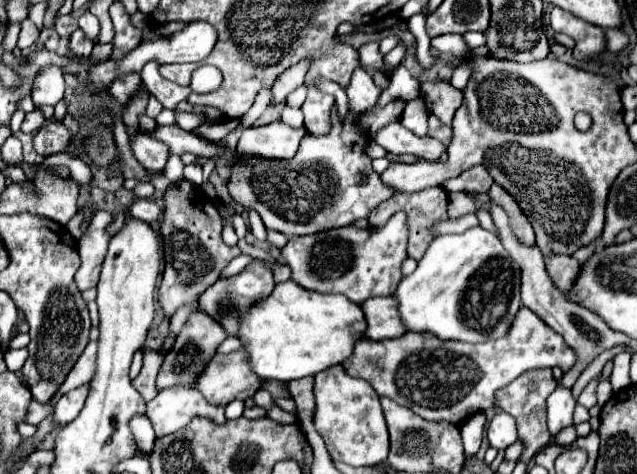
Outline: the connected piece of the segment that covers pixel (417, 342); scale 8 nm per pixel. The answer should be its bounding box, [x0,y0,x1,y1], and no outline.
[340,307,576,425]

